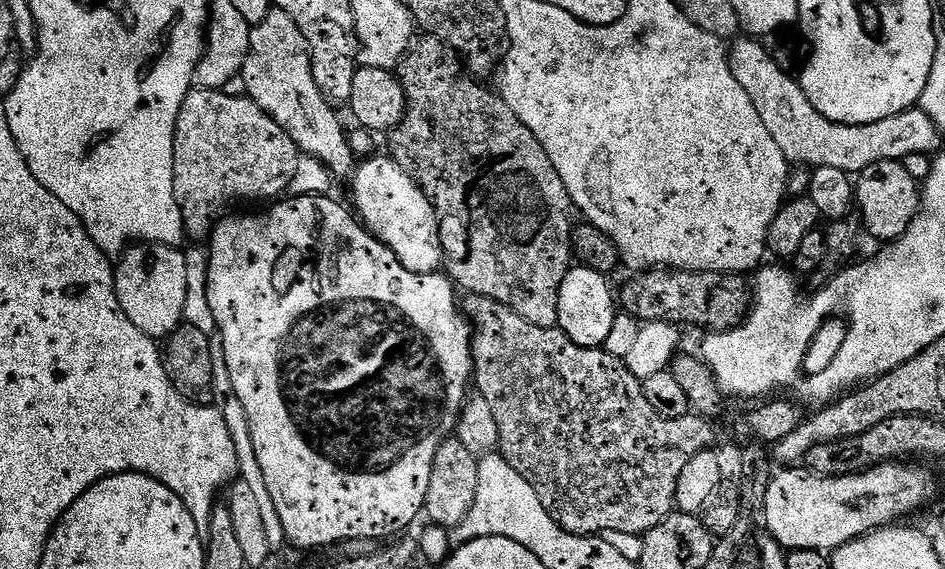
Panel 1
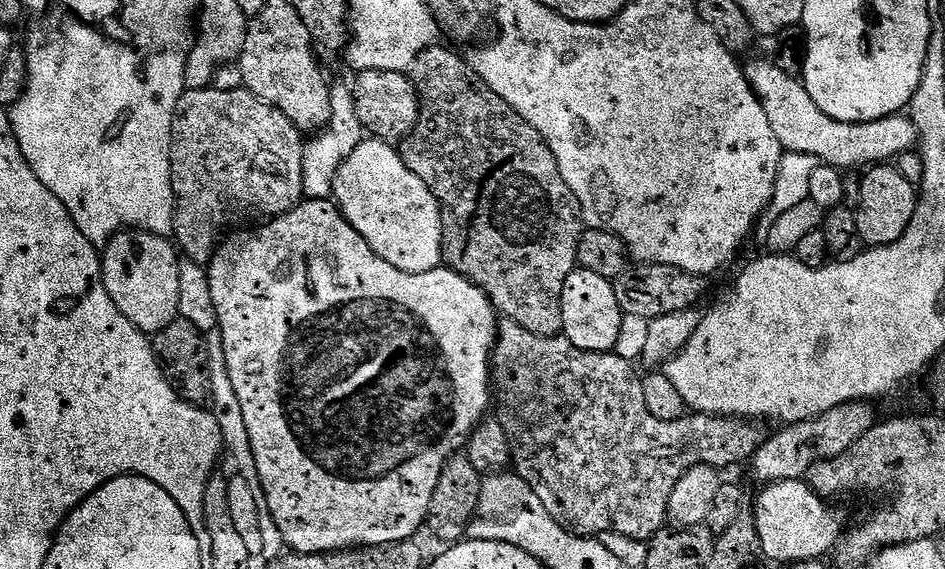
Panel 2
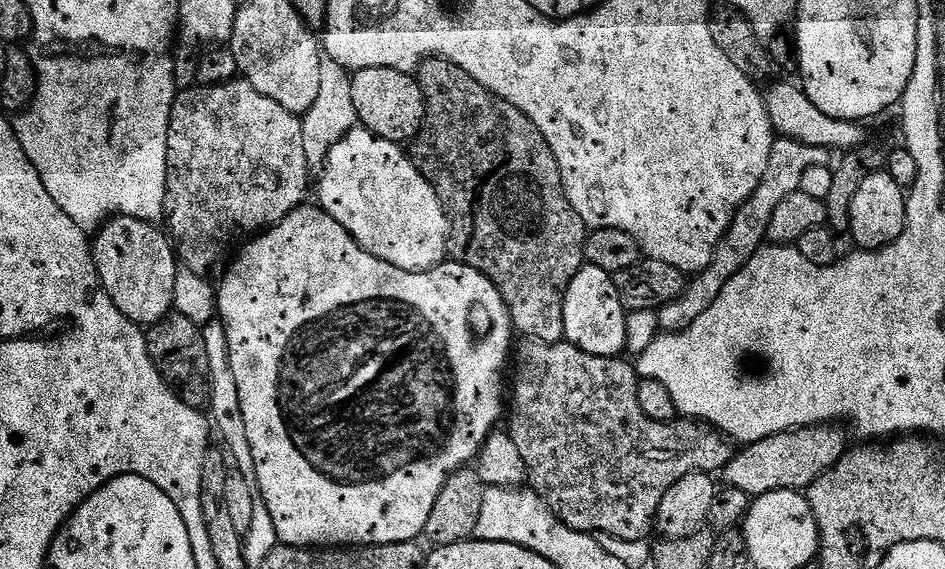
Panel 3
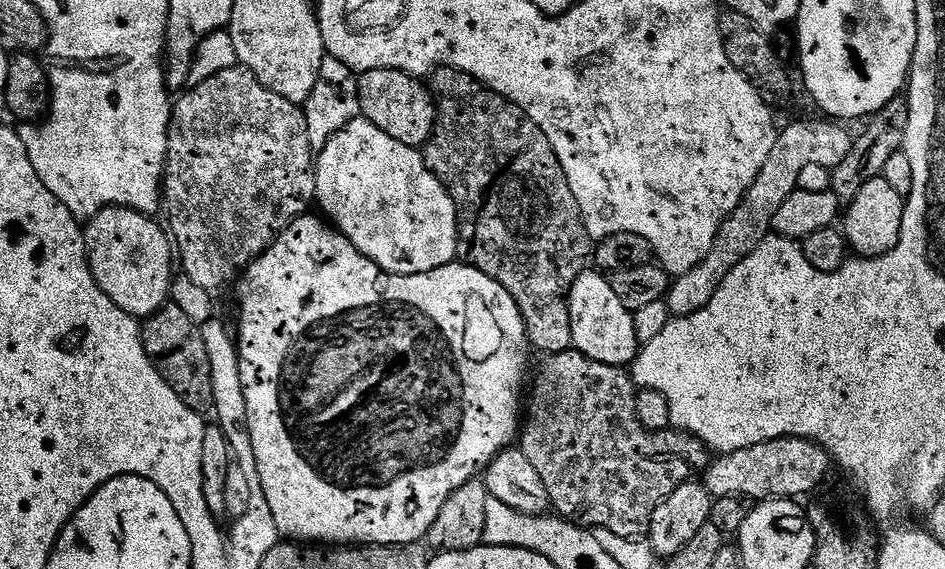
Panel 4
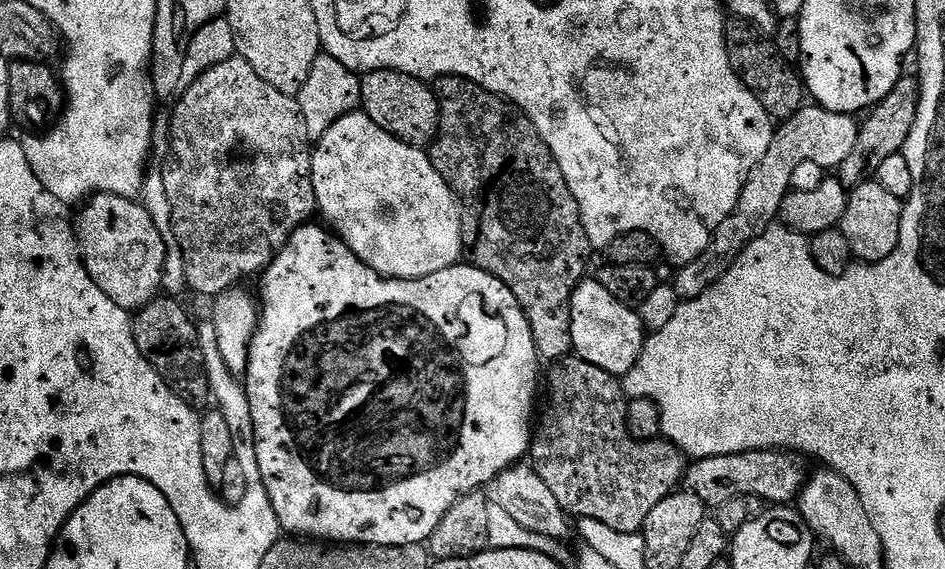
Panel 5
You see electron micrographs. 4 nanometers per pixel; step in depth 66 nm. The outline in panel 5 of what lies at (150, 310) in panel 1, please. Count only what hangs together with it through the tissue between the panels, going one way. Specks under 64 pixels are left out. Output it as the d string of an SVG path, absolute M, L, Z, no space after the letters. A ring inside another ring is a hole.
M97 192L80 210L80 216L78 212L74 220L76 239L80 241L80 256L90 278L94 278L102 294L106 294L106 298L110 298L118 306L129 310L145 308L149 302L161 295L164 287L162 274L166 262L166 246L162 242L162 234L158 234L158 226L154 226L154 218L150 218L139 199L131 200L105 192Z

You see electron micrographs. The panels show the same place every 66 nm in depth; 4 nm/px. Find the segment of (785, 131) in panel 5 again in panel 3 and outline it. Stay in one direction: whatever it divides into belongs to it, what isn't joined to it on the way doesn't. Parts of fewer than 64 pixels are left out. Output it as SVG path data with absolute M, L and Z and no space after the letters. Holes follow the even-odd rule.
M787 138L773 139L766 174L762 174L762 182L758 182L758 190L754 190L751 198L736 211L736 216L728 227L728 233L718 242L710 266L695 273L694 278L687 281L685 290L678 299L659 309L660 327L664 332L682 332L686 326L690 326L690 322L702 318L702 314L706 314L706 310L714 306L714 298L718 298L718 294L726 290L726 282L730 282L730 278L734 278L734 274L738 274L738 270L742 270L742 266L746 266L750 258L754 258L756 251L764 247L768 240L770 218L774 218L774 210L778 210L778 202L786 202L790 194L799 192L802 174L806 174L810 166L828 164L830 160L828 156L830 157L830 152L827 148L806 146L802 142Z

